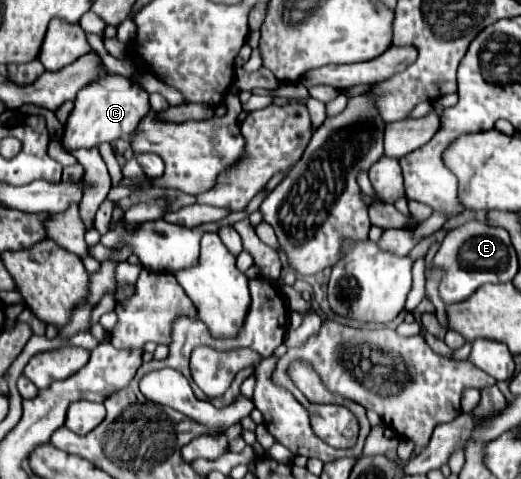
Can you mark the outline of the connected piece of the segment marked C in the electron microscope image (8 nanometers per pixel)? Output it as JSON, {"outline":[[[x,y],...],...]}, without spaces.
{"outline":[[[106,72],[78,92],[74,110],[64,130],[62,146],[64,150],[70,152],[74,148],[94,148],[98,146],[98,142],[114,142],[116,138],[126,138],[132,134],[140,118],[144,118],[148,112],[150,112],[148,92],[138,82],[122,74]]]}

